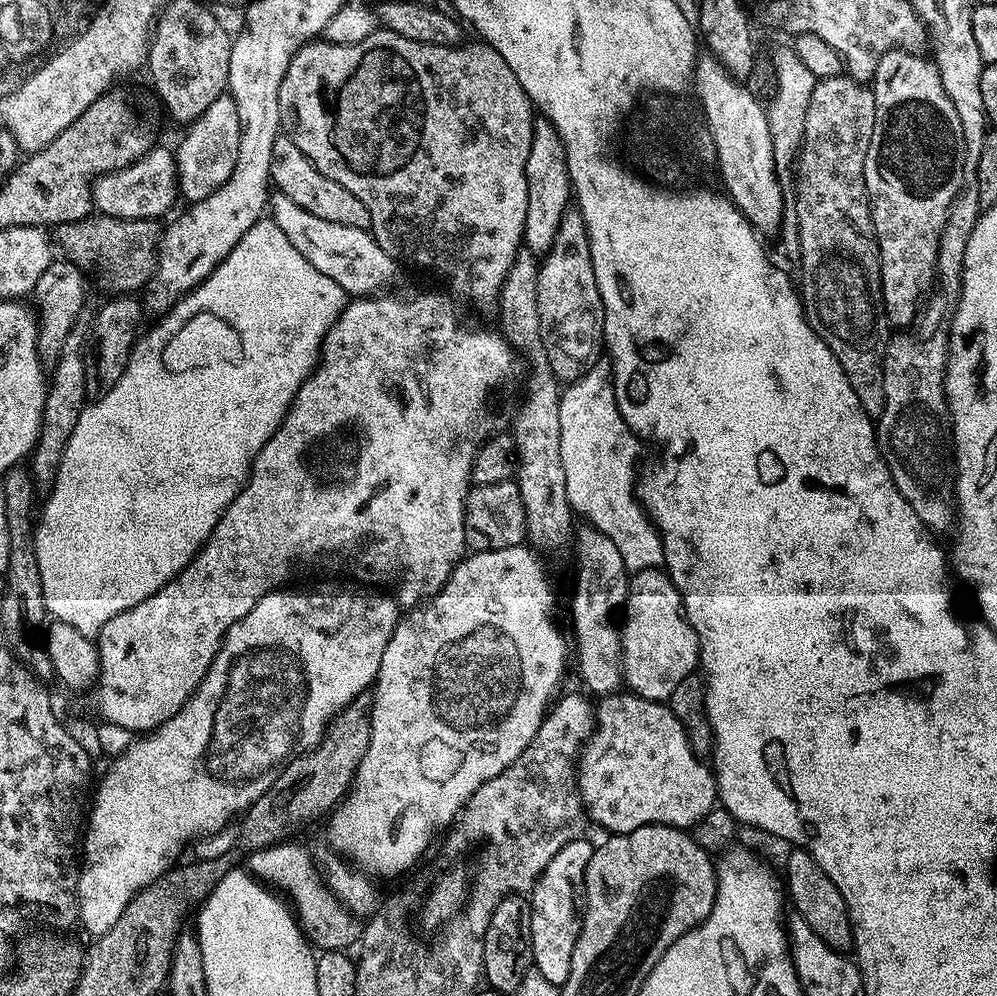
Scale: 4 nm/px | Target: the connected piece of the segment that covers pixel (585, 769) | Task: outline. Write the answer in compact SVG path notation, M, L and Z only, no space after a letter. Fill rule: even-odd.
M632 692L622 693L612 693L599 701L593 733L581 751L577 767L587 817L597 820L613 835L628 834L650 824L650 818L658 818L658 792L670 792L670 726L662 726L664 704Z

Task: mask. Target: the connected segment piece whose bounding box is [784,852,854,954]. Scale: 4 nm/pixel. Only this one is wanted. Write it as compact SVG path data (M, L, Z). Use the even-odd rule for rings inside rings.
M791 852L788 860L784 862L784 866L786 896L791 907L792 904L796 907L796 912L800 915L797 917L809 930L818 934L818 938L822 938L822 942L826 942L826 946L830 946L835 952L851 953L854 948L851 916L838 886L834 886L834 882L830 882L826 870L822 870L822 866L818 866L818 862L810 853L797 855Z

